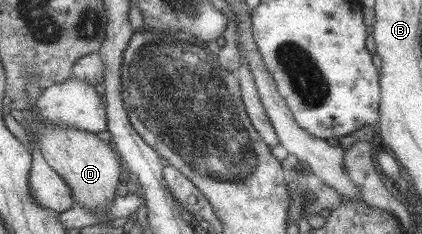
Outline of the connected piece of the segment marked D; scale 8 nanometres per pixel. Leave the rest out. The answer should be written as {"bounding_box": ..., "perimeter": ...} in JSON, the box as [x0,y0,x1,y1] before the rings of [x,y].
{"bounding_box":[39,122,125,212],"perimeter":[[[43,122],[39,125],[41,151],[51,167],[68,183],[75,202],[92,212],[109,212],[118,198],[120,176],[125,167],[111,139],[106,135],[78,128],[60,128]]]}

